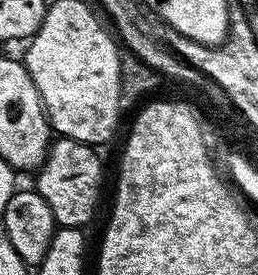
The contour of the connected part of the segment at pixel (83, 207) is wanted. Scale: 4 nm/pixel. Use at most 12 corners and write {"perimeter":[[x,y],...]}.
{"perimeter":[[56,137],[34,189],[60,227],[86,227],[103,162],[86,142]]}

